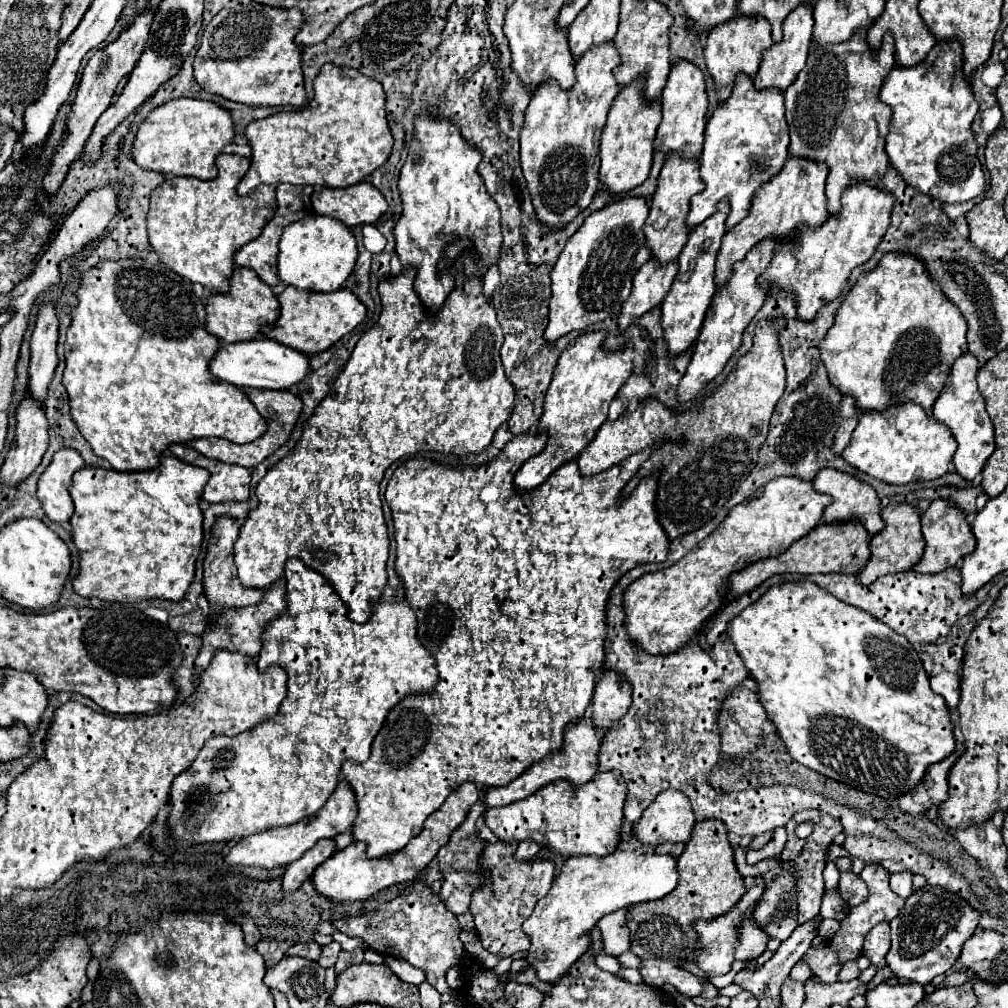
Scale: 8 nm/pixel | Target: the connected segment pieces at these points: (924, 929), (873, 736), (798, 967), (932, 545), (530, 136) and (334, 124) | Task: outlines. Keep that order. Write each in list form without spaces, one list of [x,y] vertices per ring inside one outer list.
[[[938,886],[918,888],[906,898],[904,908],[890,922],[892,948],[886,956],[886,962],[896,976],[926,986],[956,964],[962,946],[974,934],[978,920],[980,912],[974,910],[962,896]]]
[[[804,580],[802,584],[786,582],[786,584],[780,584],[780,586],[768,588],[768,592],[762,594],[756,600],[756,604],[750,604],[732,622],[728,622],[726,636],[734,644],[740,658],[744,660],[744,666],[748,668],[750,678],[756,682],[758,700],[764,706],[764,710],[768,714],[768,720],[776,726],[776,734],[782,738],[786,750],[792,754],[792,758],[796,762],[800,762],[802,766],[806,766],[810,770],[816,770],[816,772],[820,772],[820,774],[824,774],[832,780],[844,782],[852,788],[858,788],[858,790],[874,794],[874,796],[898,798],[904,792],[910,792],[922,780],[928,766],[932,766],[934,762],[944,760],[956,746],[954,728],[950,724],[950,710],[946,706],[946,700],[930,690],[928,674],[922,668],[922,660],[920,660],[918,652],[912,648],[912,644],[902,634],[896,634],[890,626],[876,620],[872,614],[868,614],[868,612],[864,612],[856,606],[844,604],[842,600],[838,600],[830,592],[822,590],[812,580]]]
[[[800,960],[792,968],[789,976],[794,980],[805,982],[812,975],[813,975],[813,972],[810,969],[809,965],[805,961]]]
[[[934,500],[930,504],[930,508],[922,514],[922,534],[926,540],[926,548],[924,548],[922,560],[914,566],[916,572],[938,574],[950,566],[956,566],[964,556],[972,554],[976,548],[972,528],[966,522],[966,514],[958,506],[954,506],[950,500]]]
[[[614,42],[590,48],[576,62],[576,84],[572,88],[564,90],[556,80],[546,80],[534,90],[526,108],[526,120],[520,132],[520,162],[536,216],[550,228],[564,228],[570,218],[588,208],[598,192],[600,134],[620,90],[614,78],[618,64],[620,54]]]
[[[324,64],[314,78],[314,98],[302,110],[282,111],[264,120],[254,120],[246,128],[252,164],[236,192],[246,196],[262,182],[346,188],[366,180],[388,160],[394,146],[384,102],[386,98],[380,82],[364,74],[350,76],[338,66]]]

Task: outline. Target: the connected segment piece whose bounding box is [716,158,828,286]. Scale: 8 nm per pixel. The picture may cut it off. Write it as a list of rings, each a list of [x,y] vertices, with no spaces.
[[[788,158],[782,166],[782,170],[762,184],[756,194],[752,196],[752,206],[748,216],[736,224],[728,234],[722,238],[722,246],[718,250],[716,258],[716,284],[722,286],[726,280],[730,280],[730,270],[732,264],[742,260],[746,252],[756,246],[762,238],[766,236],[776,236],[776,240],[782,240],[784,236],[790,236],[798,224],[808,224],[808,226],[820,226],[820,222],[826,220],[826,196],[824,196],[824,186],[826,186],[826,174],[828,166],[822,162],[814,162],[808,158]]]

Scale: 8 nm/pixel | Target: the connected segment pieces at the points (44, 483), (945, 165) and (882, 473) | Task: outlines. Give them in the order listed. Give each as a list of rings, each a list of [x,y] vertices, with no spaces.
[[[62,448],[54,454],[50,466],[42,472],[38,480],[38,498],[42,510],[56,524],[66,526],[74,512],[68,488],[72,482],[72,474],[80,466],[84,466],[82,456],[72,448]]]
[[[958,40],[936,44],[926,60],[912,68],[894,68],[880,88],[880,100],[892,108],[886,154],[910,186],[948,204],[982,194],[986,180],[972,132],[978,102],[962,74],[962,44]]]
[[[908,402],[884,412],[862,412],[842,458],[882,482],[906,484],[944,476],[950,468],[956,446],[958,444],[946,424],[938,422],[934,416],[928,416],[920,404]]]

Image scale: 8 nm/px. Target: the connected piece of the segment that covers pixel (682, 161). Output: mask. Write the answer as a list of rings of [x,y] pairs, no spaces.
[[[670,154],[658,176],[658,190],[652,198],[650,216],[644,224],[644,234],[646,234],[646,244],[652,250],[652,256],[662,264],[676,260],[688,240],[690,228],[686,226],[686,216],[690,210],[690,198],[704,190],[704,182],[698,174],[698,168],[700,168],[698,158],[682,158],[682,156]]]

